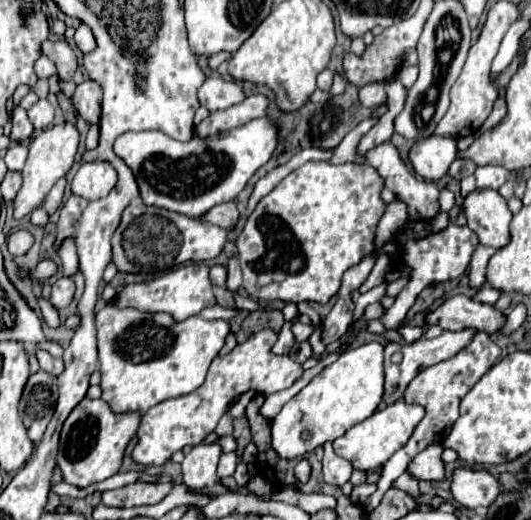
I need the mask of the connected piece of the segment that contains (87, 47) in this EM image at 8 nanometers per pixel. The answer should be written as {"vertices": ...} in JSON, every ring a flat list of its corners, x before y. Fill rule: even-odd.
{"vertices":[[81,25,75,31,75,45,83,51,83,53,91,53,93,49,97,49,97,41,93,37,93,31,87,25]]}

